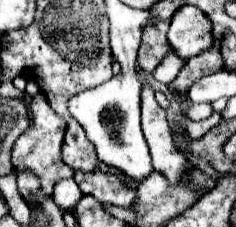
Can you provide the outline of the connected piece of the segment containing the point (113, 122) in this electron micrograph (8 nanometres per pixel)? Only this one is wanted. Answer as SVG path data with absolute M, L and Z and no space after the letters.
M133 69L125 73L119 71L107 83L77 93L75 97L69 99L69 111L85 129L89 141L95 147L99 161L119 169L123 175L127 175L133 181L143 181L149 173L153 173L149 147L141 133L139 95L141 95L141 83Z

